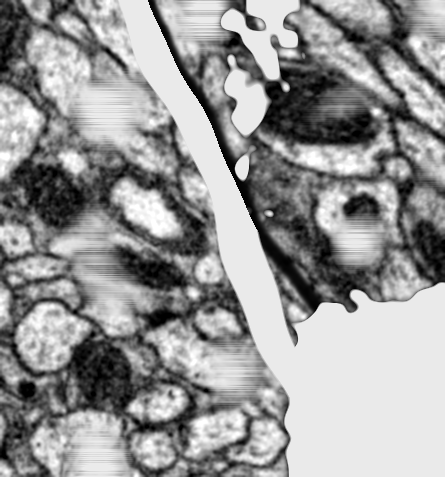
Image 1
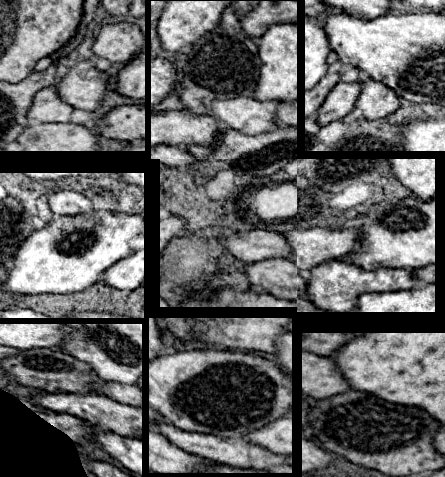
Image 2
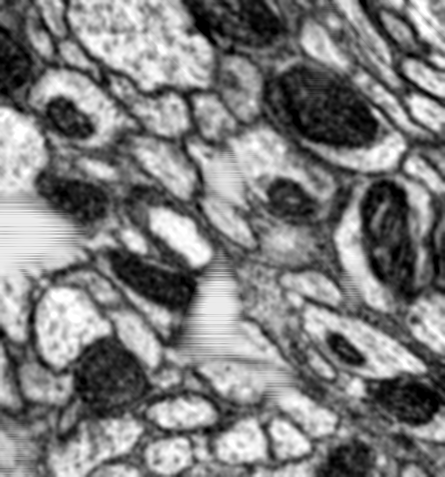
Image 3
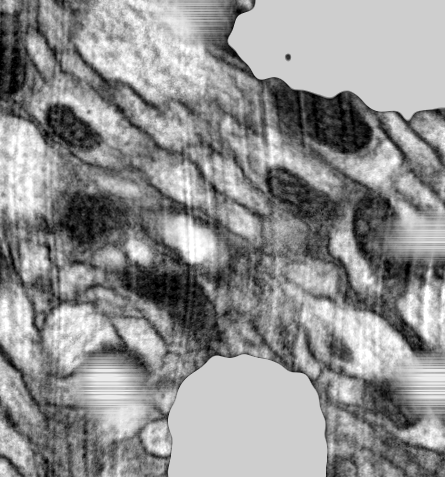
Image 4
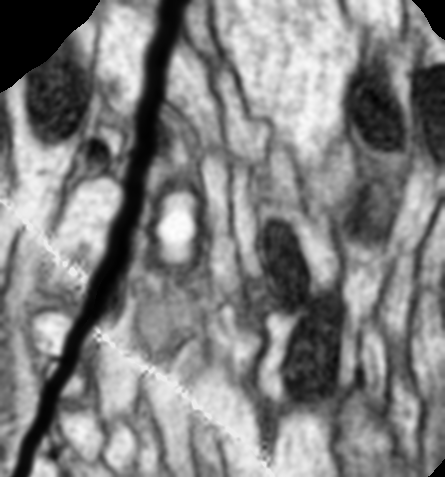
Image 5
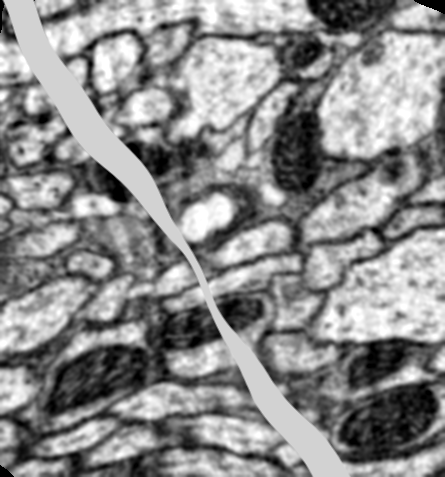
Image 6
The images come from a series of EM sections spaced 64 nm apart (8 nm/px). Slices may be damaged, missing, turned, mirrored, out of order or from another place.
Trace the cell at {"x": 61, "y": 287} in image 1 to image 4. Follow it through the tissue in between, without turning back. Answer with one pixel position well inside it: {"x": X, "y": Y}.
{"x": 118, "y": 307}

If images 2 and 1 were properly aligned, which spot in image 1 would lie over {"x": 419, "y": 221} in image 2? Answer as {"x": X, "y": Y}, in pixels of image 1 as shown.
{"x": 69, "y": 99}

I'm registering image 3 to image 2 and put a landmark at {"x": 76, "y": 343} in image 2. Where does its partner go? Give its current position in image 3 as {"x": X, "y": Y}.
{"x": 410, "y": 254}

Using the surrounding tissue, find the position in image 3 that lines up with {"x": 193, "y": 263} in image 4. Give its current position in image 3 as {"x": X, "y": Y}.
{"x": 194, "y": 270}

